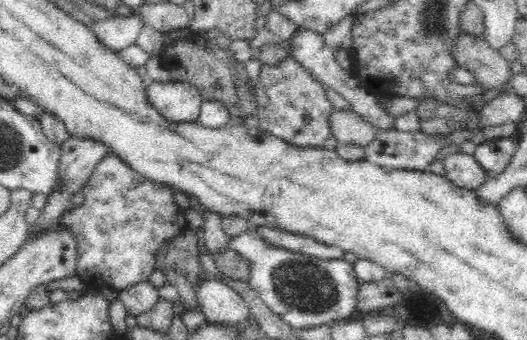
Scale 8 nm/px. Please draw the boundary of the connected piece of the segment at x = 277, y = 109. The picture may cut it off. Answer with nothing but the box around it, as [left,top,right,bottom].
[256,53,335,148]

